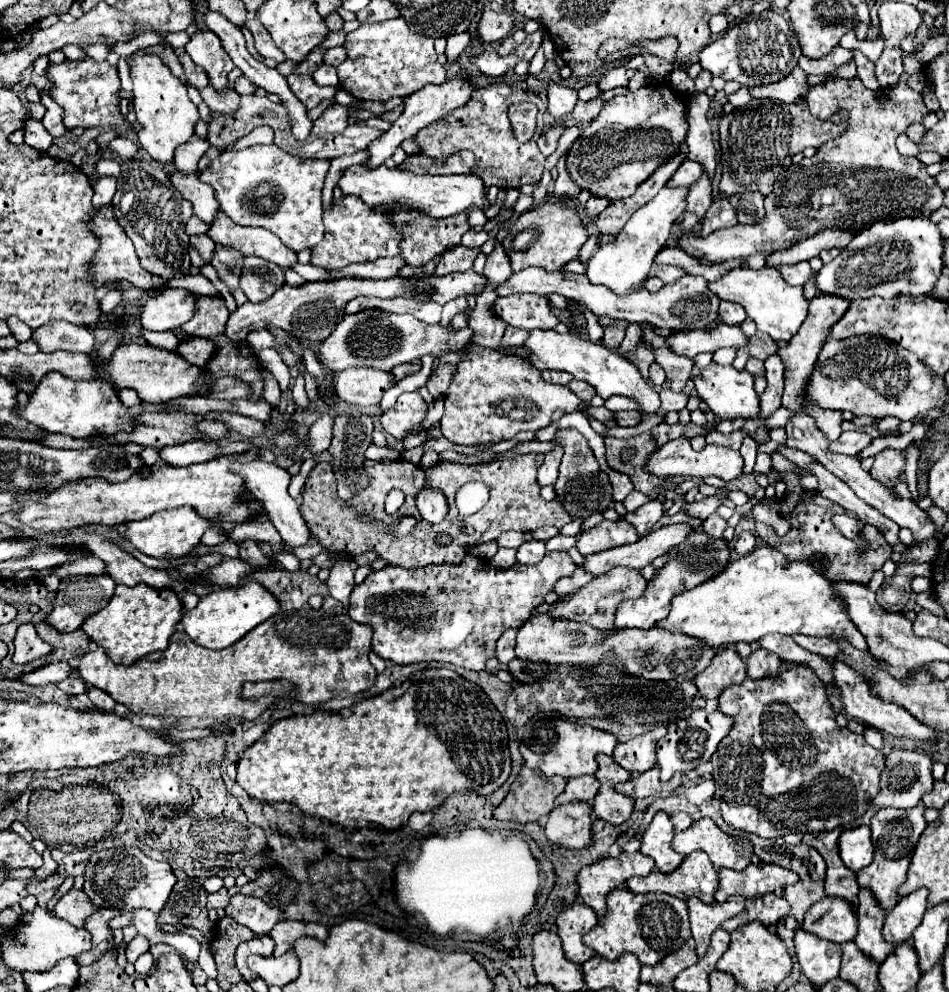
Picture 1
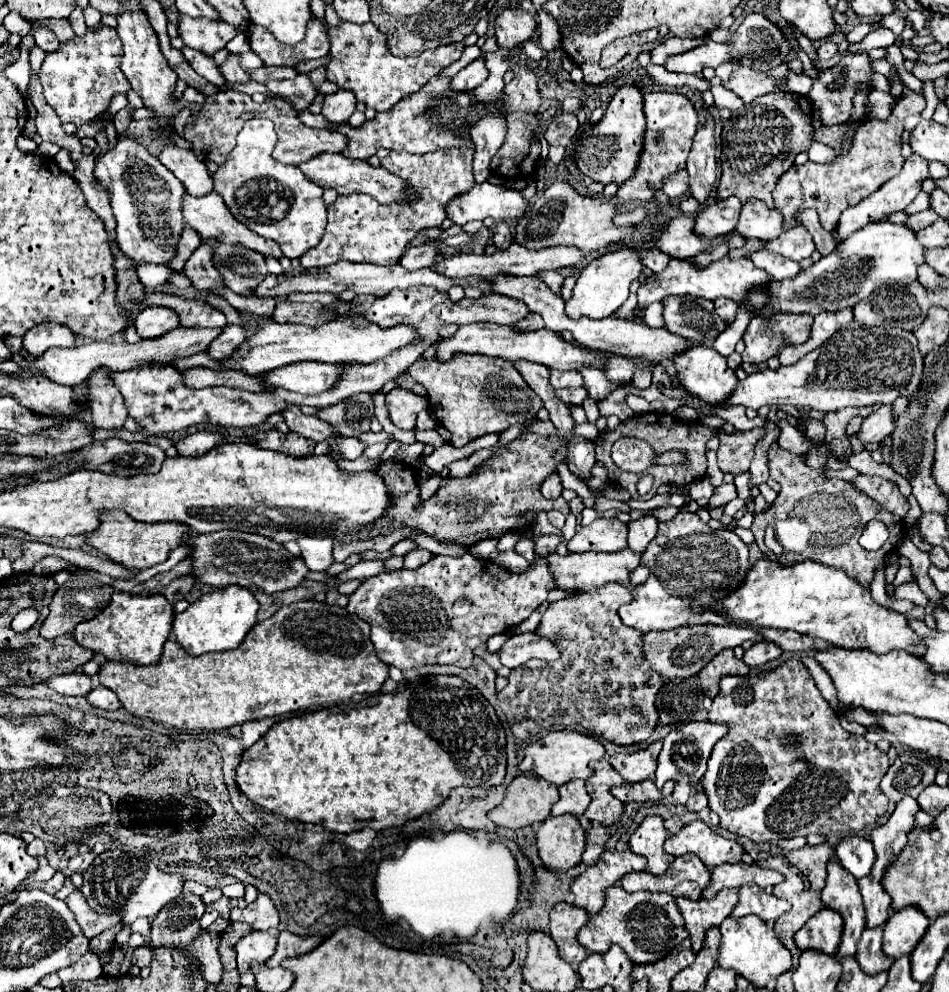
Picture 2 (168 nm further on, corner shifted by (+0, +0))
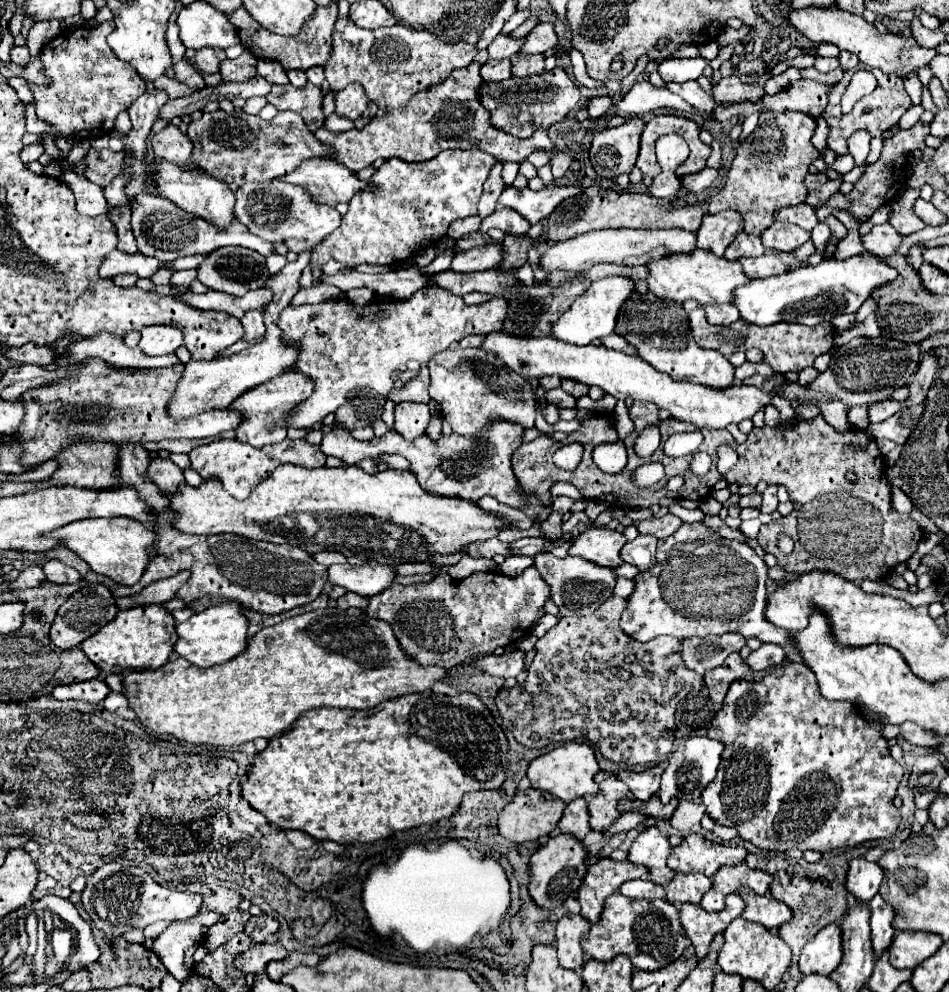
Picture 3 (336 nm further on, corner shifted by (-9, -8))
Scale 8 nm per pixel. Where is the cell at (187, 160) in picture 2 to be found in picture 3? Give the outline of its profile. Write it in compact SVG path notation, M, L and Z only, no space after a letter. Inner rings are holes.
M168 124L164 130L152 136L152 150L154 150L154 156L164 158L168 162L182 164L182 166L194 166L192 142L174 124Z

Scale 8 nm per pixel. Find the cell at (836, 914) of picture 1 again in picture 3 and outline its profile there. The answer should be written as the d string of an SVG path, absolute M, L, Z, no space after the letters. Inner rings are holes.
M828 924L822 928L800 954L798 968L804 976L808 974L822 974L830 976L842 960L842 936L836 924Z

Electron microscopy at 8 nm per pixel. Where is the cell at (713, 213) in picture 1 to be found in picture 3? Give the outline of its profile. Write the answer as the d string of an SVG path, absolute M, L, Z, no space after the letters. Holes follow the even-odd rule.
M726 210L720 214L706 214L702 226L696 232L698 238L696 246L716 256L722 256L728 244L732 244L732 240L742 232L742 226L744 220L734 210Z

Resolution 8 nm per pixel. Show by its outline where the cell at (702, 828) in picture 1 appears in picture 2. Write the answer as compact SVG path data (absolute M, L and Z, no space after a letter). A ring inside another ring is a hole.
M691 822L677 834L671 834L665 840L665 852L671 856L693 852L703 860L703 864L707 864L707 868L715 868L725 862L741 862L745 854L739 842L715 834L705 822Z

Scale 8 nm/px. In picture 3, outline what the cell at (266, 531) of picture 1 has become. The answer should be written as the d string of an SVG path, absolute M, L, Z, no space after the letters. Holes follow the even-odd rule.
M321 551L313 554L314 559L319 564L329 567L332 564L339 564L347 562L346 556L340 554L340 552L334 551Z

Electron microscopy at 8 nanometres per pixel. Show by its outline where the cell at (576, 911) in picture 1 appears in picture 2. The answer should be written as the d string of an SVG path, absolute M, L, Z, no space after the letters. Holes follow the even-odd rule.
M559 902L551 910L551 938L555 940L561 958L571 966L581 964L589 956L577 940L577 932L587 920L587 912L575 904Z

